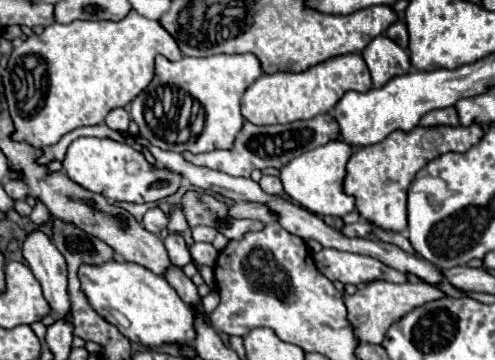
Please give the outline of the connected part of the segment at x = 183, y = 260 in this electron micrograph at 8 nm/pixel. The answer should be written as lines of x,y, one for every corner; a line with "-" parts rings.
170,234
166,240
164,240
164,246
168,250
168,256
170,256
170,262
178,268
186,266
192,262
192,256
184,244
184,238
180,234

